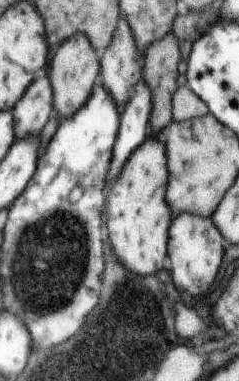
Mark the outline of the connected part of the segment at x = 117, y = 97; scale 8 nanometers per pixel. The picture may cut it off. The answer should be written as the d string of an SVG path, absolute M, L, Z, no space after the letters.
M120 19L113 41L104 49L101 57L102 87L110 93L110 97L114 97L114 103L120 110L140 79L138 53L137 42L130 33L126 19Z

